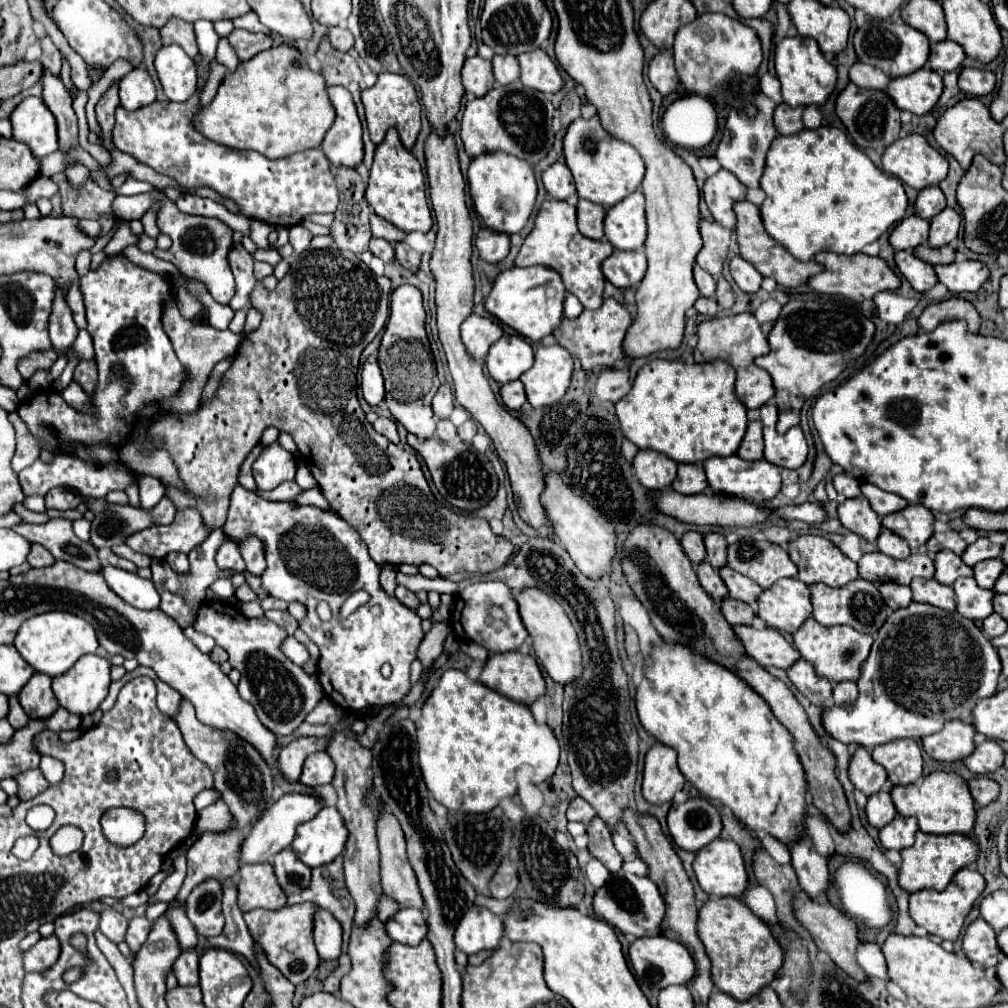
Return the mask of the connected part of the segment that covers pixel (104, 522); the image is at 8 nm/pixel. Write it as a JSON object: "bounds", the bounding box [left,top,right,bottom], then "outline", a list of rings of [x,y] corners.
{"bounds":[84,498,176,548],"outline":[[[84,498],[88,510],[94,512],[94,520],[92,520],[92,528],[90,528],[90,544],[94,548],[112,548],[112,546],[120,546],[126,542],[126,538],[130,534],[136,534],[138,530],[146,530],[150,526],[156,524],[170,524],[174,520],[176,508],[168,498],[162,498],[152,510],[144,510],[144,508],[134,508],[130,504],[120,506],[120,504],[110,504],[106,502],[106,498]]]}

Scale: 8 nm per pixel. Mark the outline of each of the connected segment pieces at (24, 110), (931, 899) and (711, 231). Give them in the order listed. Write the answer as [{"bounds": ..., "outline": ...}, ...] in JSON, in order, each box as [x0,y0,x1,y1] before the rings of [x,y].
[{"bounds":[10,96,58,158],"outline":[[[38,96],[24,98],[10,116],[12,138],[30,146],[34,158],[44,158],[58,150],[56,120]]]},{"bounds":[910,868,986,940],"outline":[[[962,868],[954,874],[952,882],[942,892],[938,890],[912,892],[910,894],[910,916],[918,926],[926,928],[930,934],[940,936],[942,940],[956,940],[974,900],[984,892],[984,886],[986,886],[986,880],[982,878],[982,874],[970,868]]]},{"bounds":[696,222,730,278],"outline":[[[700,222],[700,234],[704,240],[704,246],[700,250],[700,254],[696,256],[696,264],[706,270],[708,274],[712,274],[714,278],[722,276],[722,268],[724,268],[724,260],[728,256],[728,246],[730,246],[730,230],[722,228],[716,222]]]}]

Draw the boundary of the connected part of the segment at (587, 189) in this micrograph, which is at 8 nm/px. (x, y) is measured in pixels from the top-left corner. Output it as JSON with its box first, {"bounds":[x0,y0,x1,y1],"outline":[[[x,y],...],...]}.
{"bounds":[564,116,644,208],"outline":[[[598,116],[590,120],[578,118],[570,124],[564,136],[564,160],[574,176],[578,196],[604,208],[610,208],[630,196],[644,178],[644,162],[638,150],[634,150],[634,146],[628,142],[622,142],[608,134],[602,128]]]}

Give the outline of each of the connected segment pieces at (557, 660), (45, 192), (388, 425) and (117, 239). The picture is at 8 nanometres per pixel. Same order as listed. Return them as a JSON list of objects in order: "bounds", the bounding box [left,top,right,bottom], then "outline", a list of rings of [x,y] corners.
[{"bounds":[516,586,582,684],"outline":[[[526,586],[526,590],[520,590],[516,596],[518,602],[518,610],[520,610],[520,618],[532,638],[532,646],[534,652],[538,656],[538,660],[542,662],[542,666],[546,668],[548,676],[560,684],[568,684],[574,678],[578,678],[582,674],[582,654],[580,654],[580,642],[576,636],[576,630],[570,622],[570,618],[566,616],[564,608],[550,598],[544,590]]]},{"bounds":[29,176,58,204],"outline":[[[40,176],[29,185],[29,202],[36,204],[38,198],[52,198],[52,194],[56,194],[56,192],[58,192],[56,184],[50,178]]]},{"bounds":[372,418,400,444],"outline":[[[376,418],[376,422],[372,424],[376,432],[384,434],[392,444],[398,444],[400,438],[398,438],[398,430],[396,430],[396,422],[390,420],[390,418]]]},{"bounds":[106,220,138,254],"outline":[[[116,220],[116,230],[114,230],[114,236],[112,236],[112,240],[106,244],[106,254],[118,254],[118,252],[122,252],[126,246],[132,246],[132,244],[136,244],[138,242],[138,238],[130,232],[130,228],[128,228],[128,222],[124,222],[124,220]]]}]

